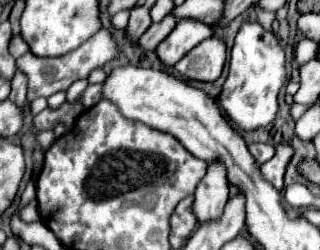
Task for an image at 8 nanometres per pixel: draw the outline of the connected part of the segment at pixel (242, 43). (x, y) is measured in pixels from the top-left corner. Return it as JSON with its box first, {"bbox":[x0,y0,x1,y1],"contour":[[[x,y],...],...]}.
{"bbox":[219,23,285,131],"contour":[[[243,23],[235,35],[229,61],[229,75],[219,97],[227,115],[241,129],[247,131],[269,125],[275,119],[277,93],[285,85],[285,81],[285,53],[277,37],[271,31],[263,29],[259,23]]]}

